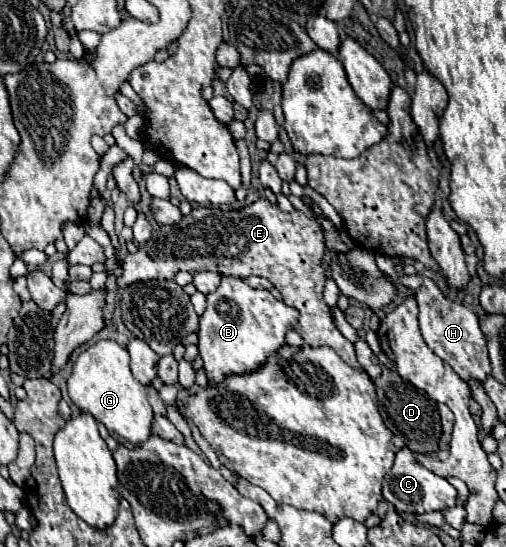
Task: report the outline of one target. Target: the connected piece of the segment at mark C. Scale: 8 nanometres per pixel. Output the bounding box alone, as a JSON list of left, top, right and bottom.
[382,448,460,514]

